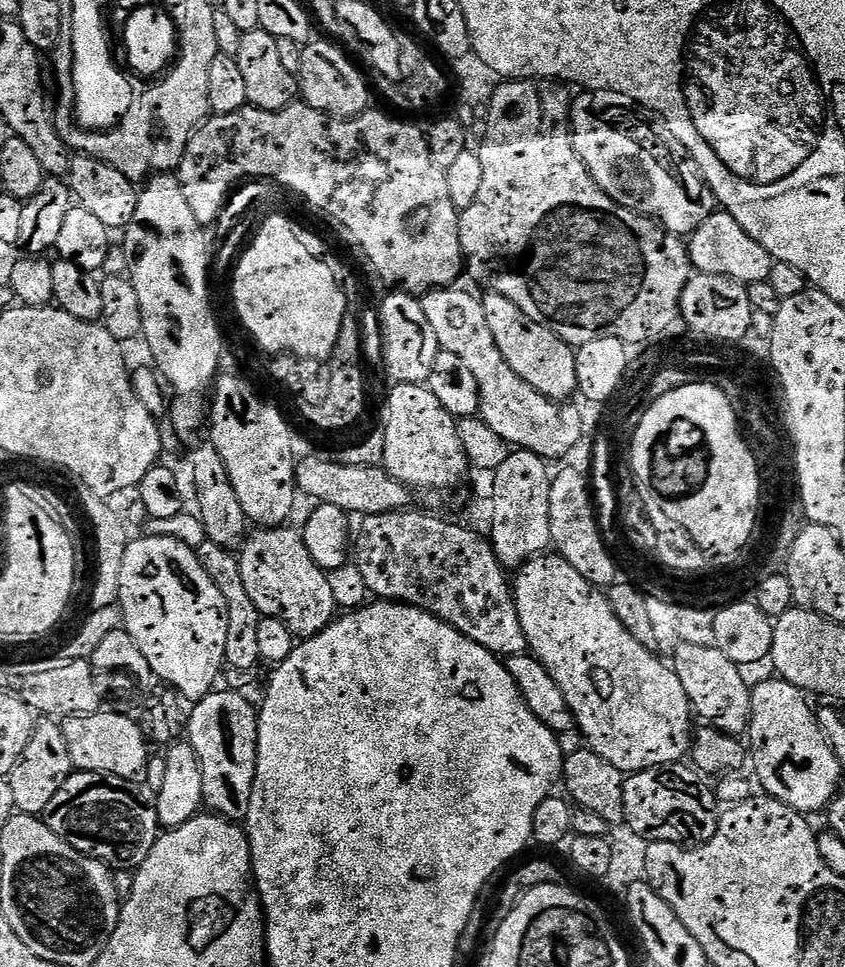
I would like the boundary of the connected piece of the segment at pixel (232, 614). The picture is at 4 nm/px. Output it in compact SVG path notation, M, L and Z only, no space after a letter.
M204 538L198 544L198 555L206 574L214 578L214 586L222 590L222 598L226 598L226 614L228 625L226 626L226 654L224 655L225 665L236 672L248 672L255 664L261 663L258 654L258 626L262 619L258 606L250 599L246 585L242 583L242 570L237 553L231 548L223 548Z

